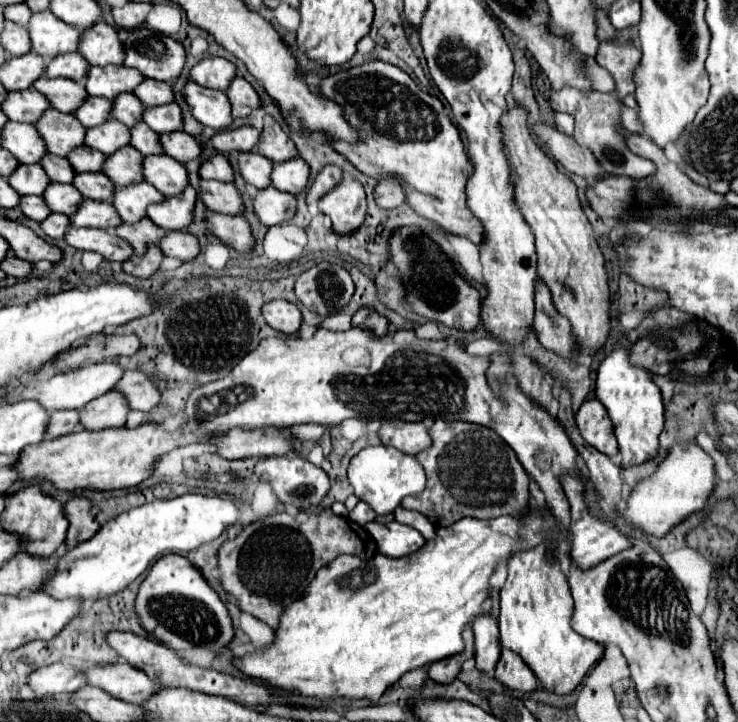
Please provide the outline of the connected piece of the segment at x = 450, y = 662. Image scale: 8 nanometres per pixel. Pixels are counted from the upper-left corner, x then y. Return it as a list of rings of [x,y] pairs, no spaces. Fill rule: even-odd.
[[[468,628],[468,634],[464,634],[464,642],[466,642],[464,652],[448,656],[448,658],[444,658],[440,662],[430,664],[430,668],[428,668],[430,680],[434,680],[438,684],[450,684],[450,682],[456,680],[462,664],[474,656],[474,636],[472,636],[470,628]]]

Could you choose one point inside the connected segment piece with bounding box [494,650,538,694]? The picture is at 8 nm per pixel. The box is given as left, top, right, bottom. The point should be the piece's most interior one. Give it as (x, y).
(510, 672)

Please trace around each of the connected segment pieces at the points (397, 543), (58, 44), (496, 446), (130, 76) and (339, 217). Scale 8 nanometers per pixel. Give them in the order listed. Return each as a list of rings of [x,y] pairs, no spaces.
[[[368,522],[366,524],[368,532],[374,536],[378,552],[384,556],[392,556],[392,558],[400,558],[400,556],[408,556],[412,552],[416,552],[420,546],[424,546],[424,536],[412,528],[412,526],[404,526],[400,522]]]
[[[48,10],[32,14],[28,22],[28,34],[32,42],[32,50],[40,56],[54,58],[62,52],[74,52],[76,50],[76,38],[80,32],[64,22],[60,22],[54,14]]]
[[[436,420],[430,428],[432,448],[416,454],[428,482],[424,492],[404,498],[406,510],[416,510],[428,520],[452,526],[460,518],[494,518],[500,514],[522,516],[528,508],[530,476],[516,458],[514,450],[490,428],[468,422]]]
[[[116,64],[90,66],[84,78],[84,88],[90,96],[102,96],[112,100],[114,94],[132,92],[142,78],[144,76],[138,70],[126,66],[116,66]]]
[[[344,176],[326,196],[318,200],[318,208],[330,216],[336,232],[352,232],[366,216],[364,188],[356,178]]]

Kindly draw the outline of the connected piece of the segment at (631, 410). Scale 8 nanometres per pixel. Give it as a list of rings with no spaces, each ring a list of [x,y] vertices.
[[[616,348],[602,360],[596,378],[596,396],[614,422],[622,466],[640,464],[648,456],[654,456],[658,450],[658,436],[664,428],[664,404],[660,388],[654,384],[650,372],[630,362],[628,348]]]

